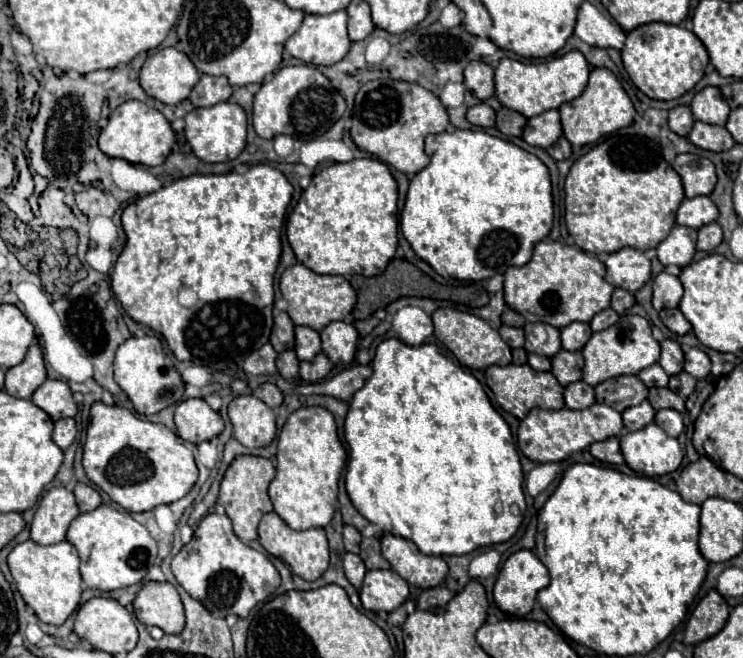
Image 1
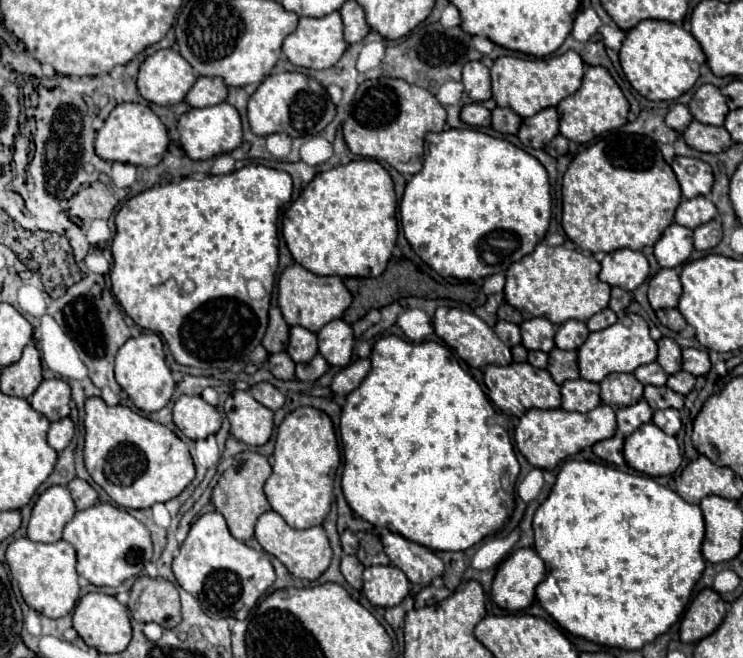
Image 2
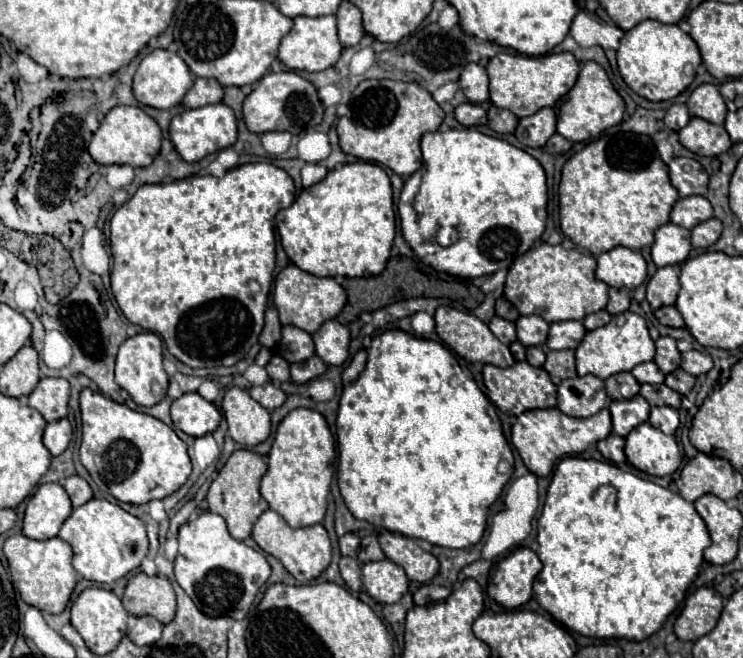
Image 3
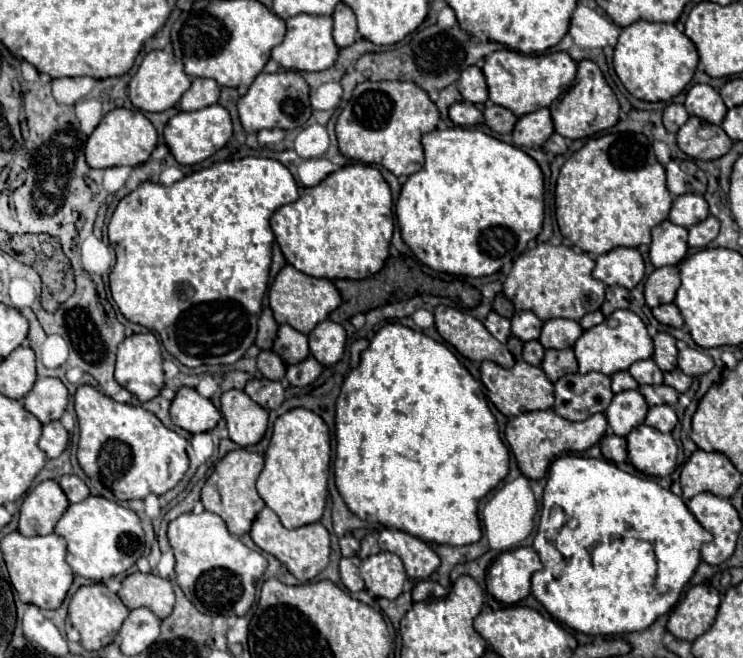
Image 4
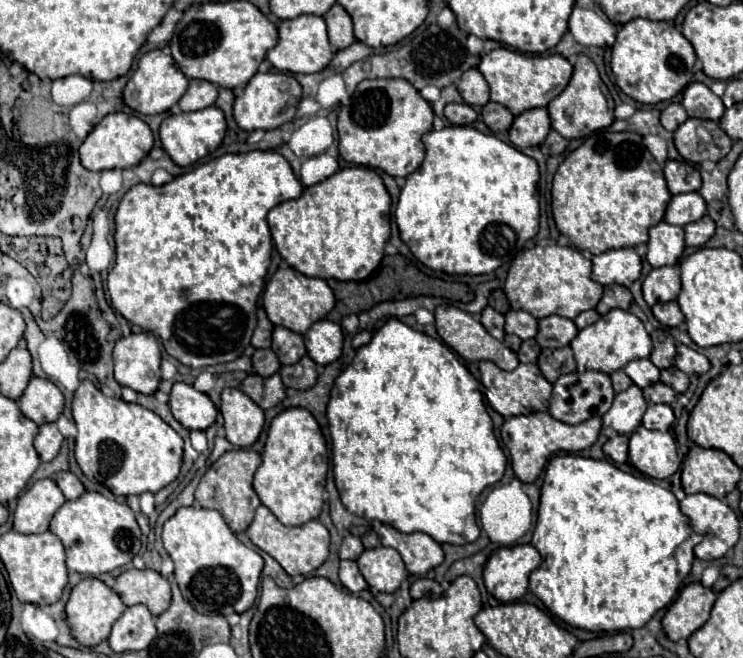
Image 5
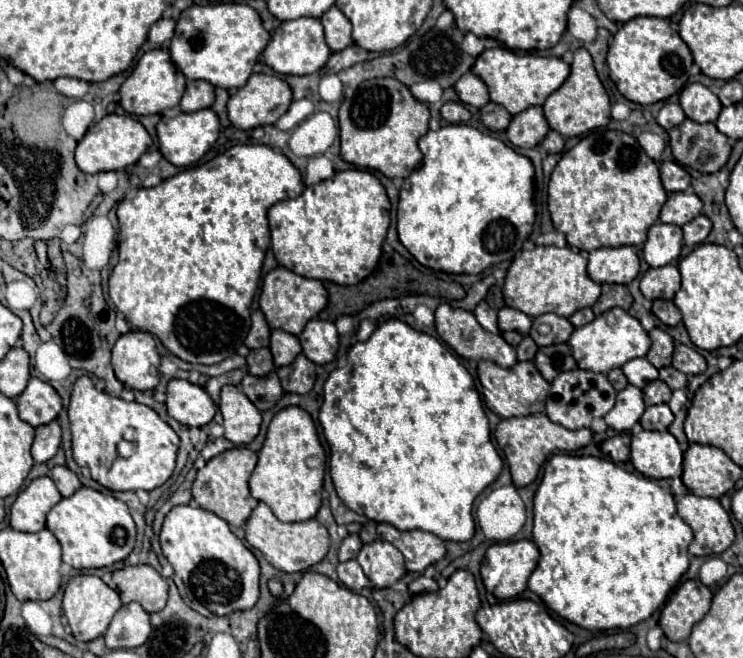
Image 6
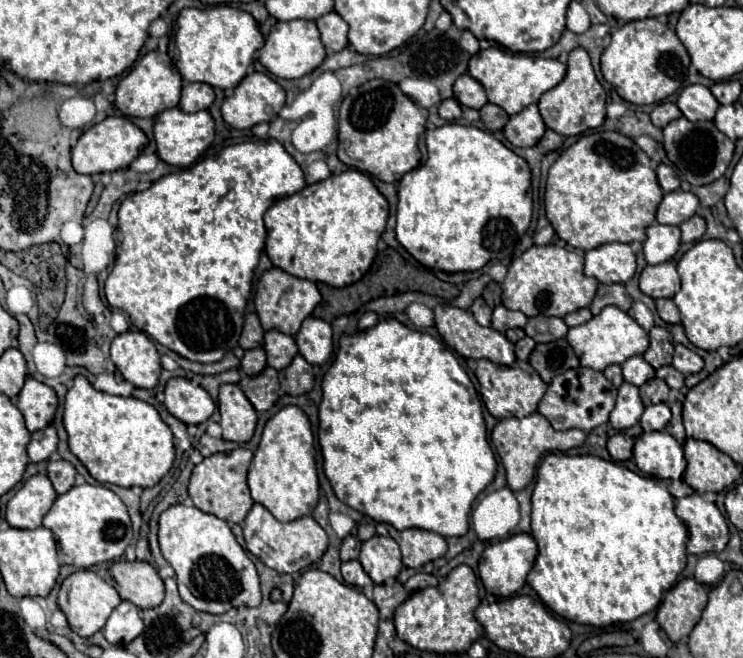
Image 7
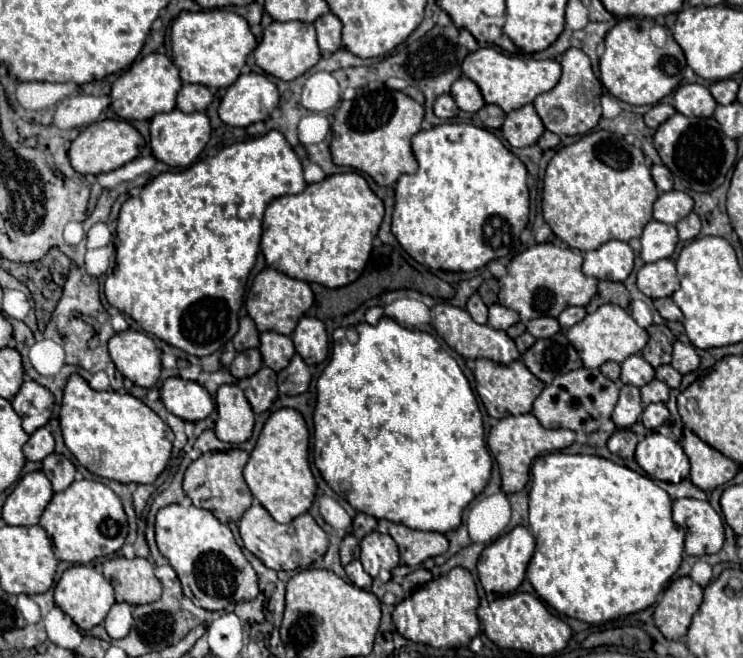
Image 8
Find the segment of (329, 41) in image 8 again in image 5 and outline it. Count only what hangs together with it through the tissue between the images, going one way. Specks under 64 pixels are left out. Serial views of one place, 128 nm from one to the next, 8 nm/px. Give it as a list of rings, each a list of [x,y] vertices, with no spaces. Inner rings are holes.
[[[334,4],[326,12],[324,20],[328,26],[328,38],[330,38],[330,44],[334,50],[348,48],[356,40],[356,36],[352,32],[352,18],[348,16],[348,12],[340,4]]]

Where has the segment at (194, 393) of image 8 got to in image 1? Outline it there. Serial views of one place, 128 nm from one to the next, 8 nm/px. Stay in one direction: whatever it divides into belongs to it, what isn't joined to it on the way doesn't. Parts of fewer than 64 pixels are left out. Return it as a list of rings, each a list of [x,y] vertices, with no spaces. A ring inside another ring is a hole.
[[[188,398],[176,406],[174,414],[178,436],[200,444],[216,438],[224,430],[224,422],[218,412],[214,412],[202,398]]]

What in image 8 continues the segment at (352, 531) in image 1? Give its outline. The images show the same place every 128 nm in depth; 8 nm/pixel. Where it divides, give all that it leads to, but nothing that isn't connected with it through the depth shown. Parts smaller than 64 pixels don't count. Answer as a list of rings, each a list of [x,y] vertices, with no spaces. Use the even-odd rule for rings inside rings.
[[[346,534],[342,544],[340,544],[340,558],[342,558],[342,566],[346,566],[352,560],[360,558],[360,546],[358,546],[358,538],[352,534]]]

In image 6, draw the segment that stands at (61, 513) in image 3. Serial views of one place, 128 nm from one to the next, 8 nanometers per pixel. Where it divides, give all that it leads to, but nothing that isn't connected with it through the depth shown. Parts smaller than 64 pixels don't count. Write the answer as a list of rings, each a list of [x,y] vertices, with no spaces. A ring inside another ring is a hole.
[[[48,476],[34,478],[10,508],[10,526],[20,532],[40,532],[46,528],[48,510],[62,500],[56,484]]]

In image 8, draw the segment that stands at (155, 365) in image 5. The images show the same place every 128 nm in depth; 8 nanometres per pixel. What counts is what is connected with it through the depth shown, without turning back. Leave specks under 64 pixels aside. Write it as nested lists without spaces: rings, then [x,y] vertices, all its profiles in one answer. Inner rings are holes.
[[[124,330],[108,342],[112,362],[136,386],[152,388],[160,378],[162,352],[146,332]]]

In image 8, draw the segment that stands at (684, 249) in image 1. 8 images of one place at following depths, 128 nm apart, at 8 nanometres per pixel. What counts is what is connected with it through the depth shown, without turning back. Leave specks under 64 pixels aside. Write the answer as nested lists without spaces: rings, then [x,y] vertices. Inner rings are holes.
[[[650,220],[640,236],[640,242],[642,242],[642,252],[640,252],[642,260],[656,262],[656,260],[672,256],[672,252],[676,250],[678,234],[674,226]]]

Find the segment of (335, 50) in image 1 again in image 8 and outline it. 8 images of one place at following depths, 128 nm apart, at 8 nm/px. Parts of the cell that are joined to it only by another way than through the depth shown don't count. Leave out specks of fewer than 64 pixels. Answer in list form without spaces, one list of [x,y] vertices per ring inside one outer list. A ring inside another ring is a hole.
[[[272,22],[262,36],[262,42],[254,50],[256,64],[274,78],[280,80],[294,80],[302,76],[306,70],[310,70],[320,60],[320,48],[316,44],[316,32],[314,24],[306,22]]]

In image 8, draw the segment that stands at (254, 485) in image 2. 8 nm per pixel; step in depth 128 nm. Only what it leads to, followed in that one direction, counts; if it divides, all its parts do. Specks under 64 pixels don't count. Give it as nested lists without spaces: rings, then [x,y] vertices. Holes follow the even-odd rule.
[[[228,450],[228,452],[208,452],[202,454],[198,460],[194,460],[184,474],[184,492],[192,500],[194,506],[210,510],[220,522],[228,520],[240,520],[242,514],[250,508],[252,504],[252,492],[248,490],[244,478],[242,478],[242,468],[248,462],[248,452],[244,450]]]

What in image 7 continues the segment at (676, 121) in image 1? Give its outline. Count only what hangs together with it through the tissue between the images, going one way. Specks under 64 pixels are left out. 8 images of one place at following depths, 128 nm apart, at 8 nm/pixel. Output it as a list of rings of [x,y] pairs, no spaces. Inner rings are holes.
[[[664,102],[664,104],[658,104],[658,106],[652,110],[650,120],[652,120],[654,126],[664,128],[668,122],[672,122],[672,120],[676,120],[676,118],[680,118],[680,116],[682,116],[682,112],[678,110],[676,104],[672,104],[672,102]]]

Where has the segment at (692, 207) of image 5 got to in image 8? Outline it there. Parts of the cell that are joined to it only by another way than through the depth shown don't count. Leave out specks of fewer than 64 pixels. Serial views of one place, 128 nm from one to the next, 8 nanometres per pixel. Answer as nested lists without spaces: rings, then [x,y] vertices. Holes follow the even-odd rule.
[[[670,190],[658,196],[654,202],[654,220],[664,224],[676,224],[682,220],[694,206],[694,200],[680,190]]]

